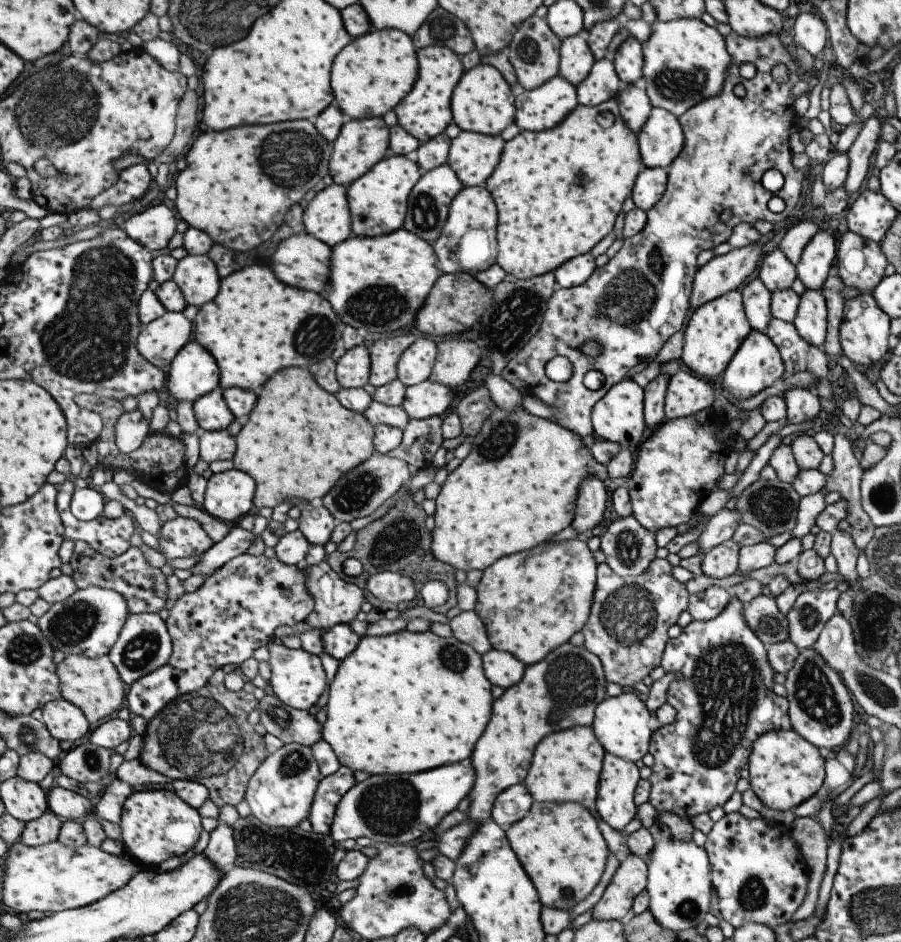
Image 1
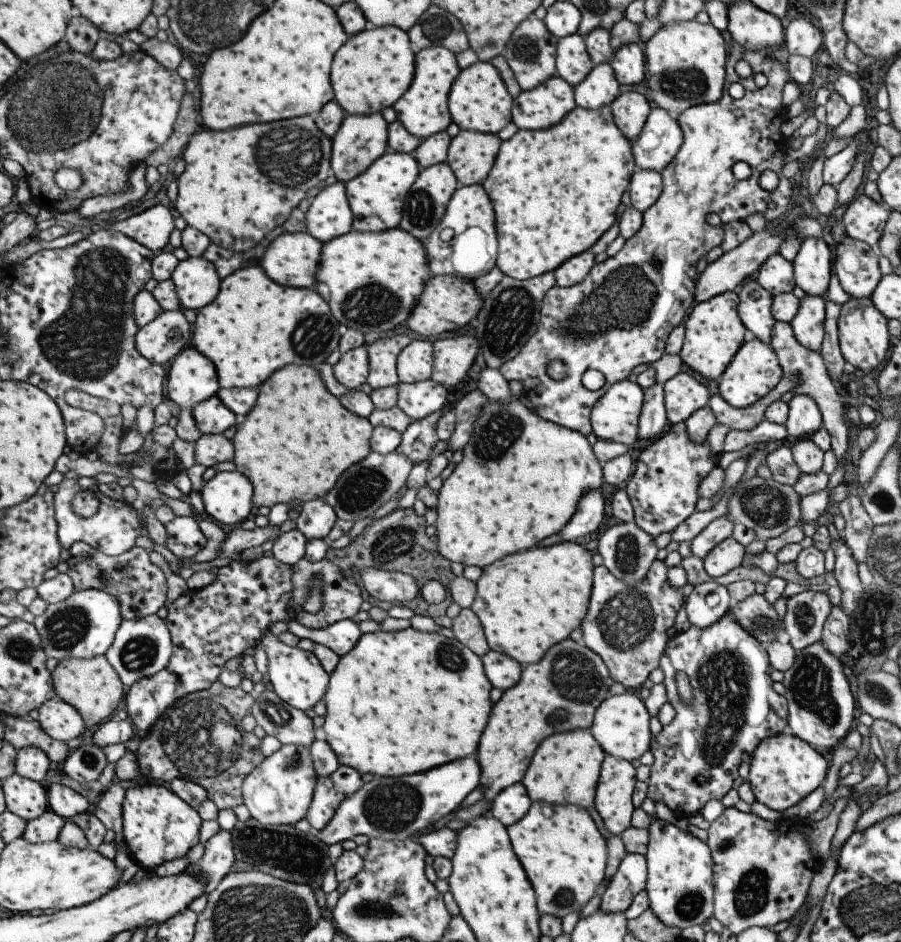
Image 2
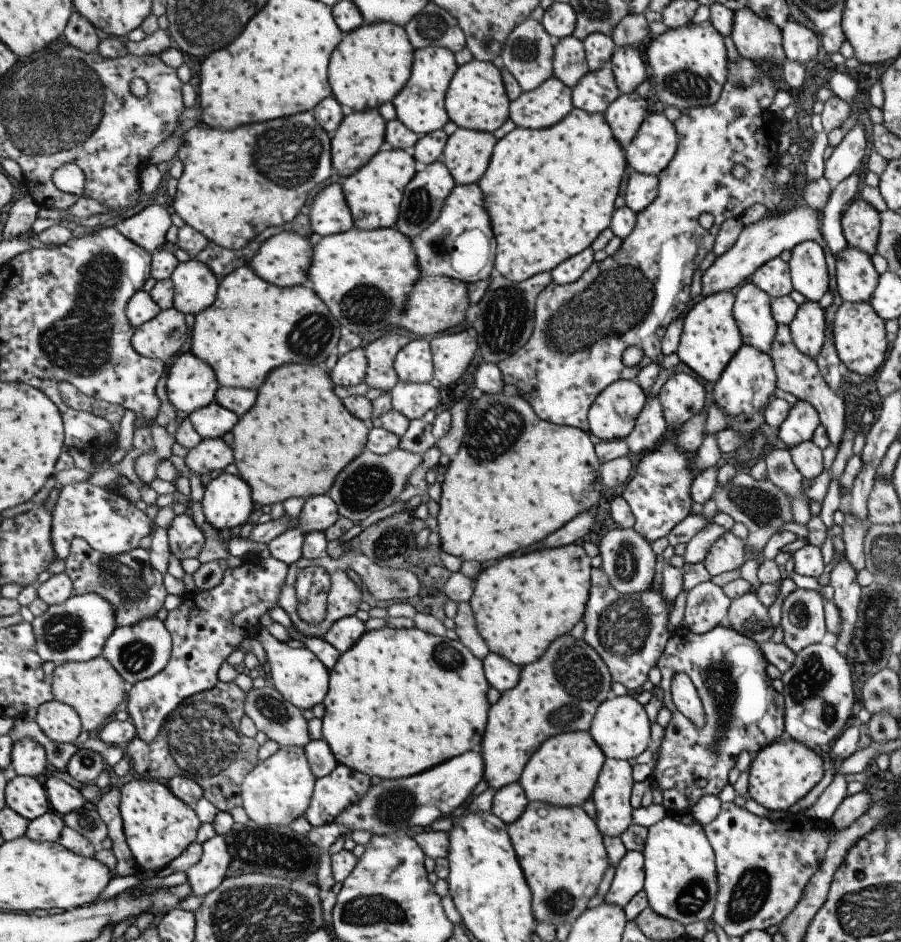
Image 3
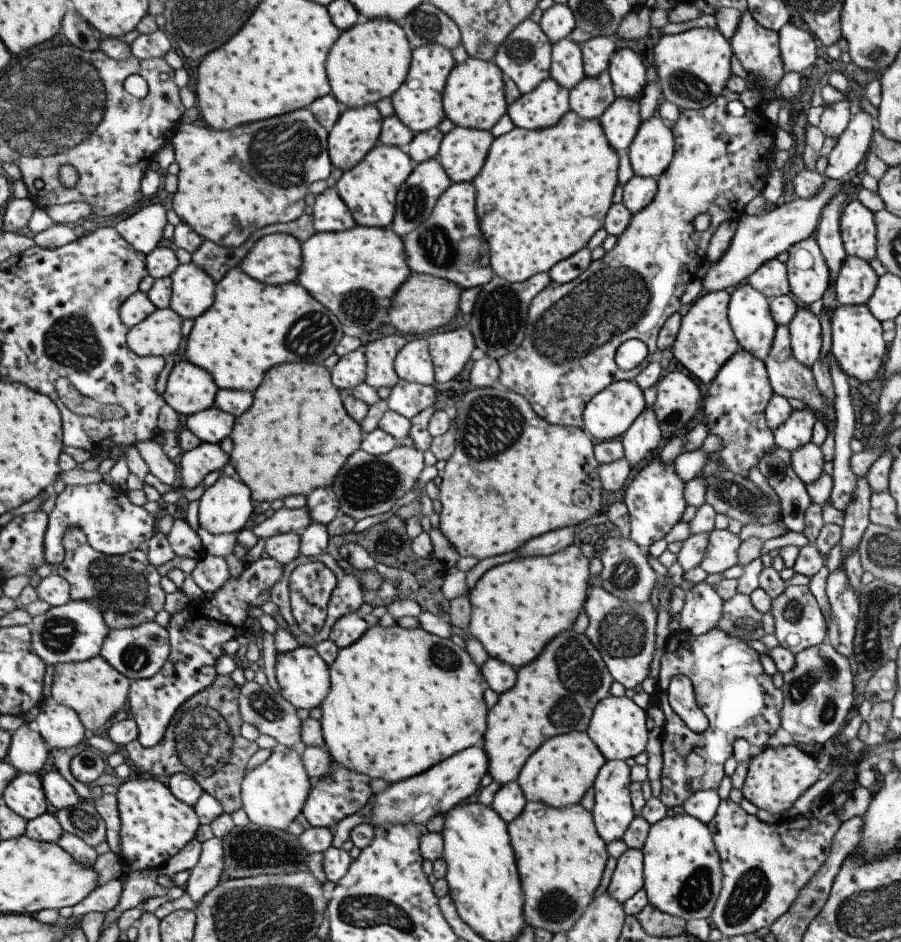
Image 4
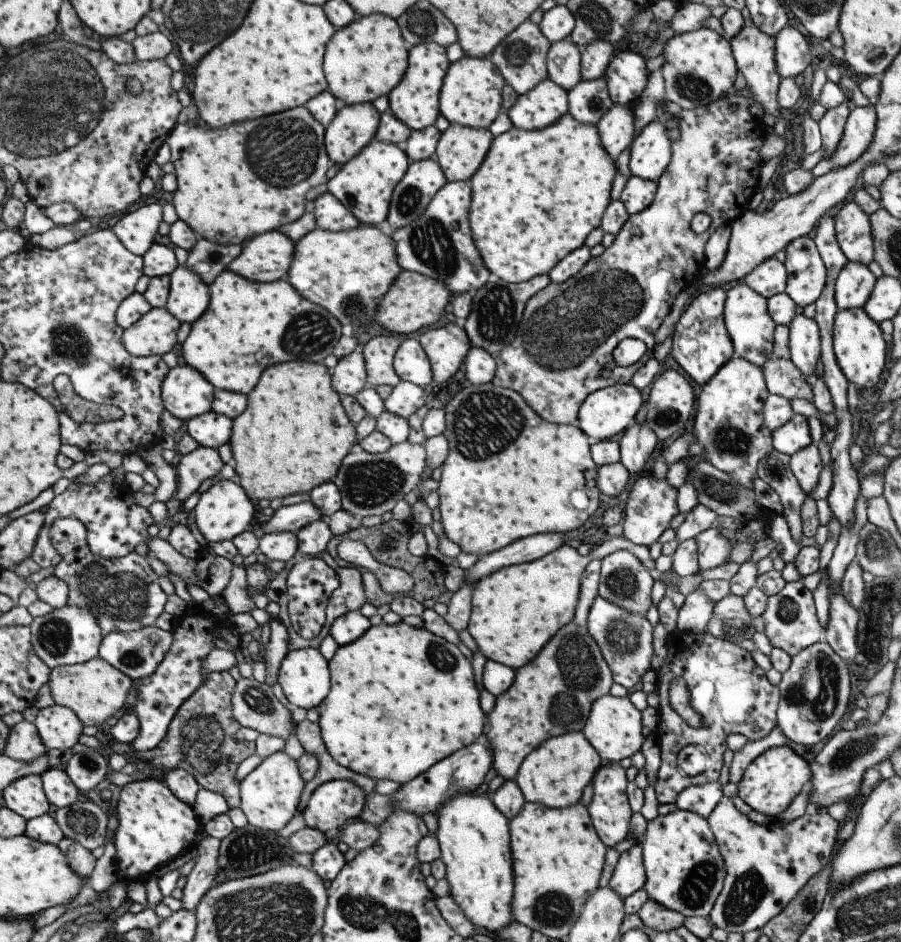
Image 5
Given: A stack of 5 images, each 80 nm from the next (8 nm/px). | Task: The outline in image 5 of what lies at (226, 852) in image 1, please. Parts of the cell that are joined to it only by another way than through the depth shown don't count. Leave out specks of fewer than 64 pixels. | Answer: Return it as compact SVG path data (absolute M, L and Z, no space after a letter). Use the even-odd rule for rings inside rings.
M211 836L200 842L197 848L197 861L186 877L186 884L183 888L181 899L185 909L195 910L204 896L215 886L217 875L221 870L221 845L222 840Z

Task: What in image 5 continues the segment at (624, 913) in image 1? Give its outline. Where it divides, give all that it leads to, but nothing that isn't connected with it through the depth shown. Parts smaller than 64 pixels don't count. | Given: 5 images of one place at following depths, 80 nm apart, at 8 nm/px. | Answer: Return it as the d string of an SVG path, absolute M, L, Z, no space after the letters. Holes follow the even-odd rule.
M633 845L629 850L619 853L608 887L623 900L641 889L644 882L642 850L639 845Z

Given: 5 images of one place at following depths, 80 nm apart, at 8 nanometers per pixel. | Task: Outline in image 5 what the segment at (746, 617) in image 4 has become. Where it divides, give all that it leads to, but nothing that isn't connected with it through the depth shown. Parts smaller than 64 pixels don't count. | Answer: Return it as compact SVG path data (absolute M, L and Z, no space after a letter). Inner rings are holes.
M729 594L714 604L711 618L706 622L705 631L709 631L712 637L738 644L741 640L751 639L751 635L755 632L751 622L753 617L747 612L742 597Z

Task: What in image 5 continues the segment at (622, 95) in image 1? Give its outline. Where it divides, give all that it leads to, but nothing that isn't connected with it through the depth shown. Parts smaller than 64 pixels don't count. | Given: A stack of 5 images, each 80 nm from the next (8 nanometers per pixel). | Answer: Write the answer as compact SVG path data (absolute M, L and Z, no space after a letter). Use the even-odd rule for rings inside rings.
M612 105L596 122L599 140L615 164L617 155L633 140L633 112L631 107Z

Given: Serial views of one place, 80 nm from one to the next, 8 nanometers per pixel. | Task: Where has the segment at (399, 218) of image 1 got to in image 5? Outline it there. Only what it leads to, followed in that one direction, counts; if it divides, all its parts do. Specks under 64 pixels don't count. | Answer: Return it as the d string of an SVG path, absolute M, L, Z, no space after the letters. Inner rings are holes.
M373 140L349 159L333 178L327 180L327 190L361 225L375 226L387 218L390 196L409 166L407 159L407 155L393 143Z

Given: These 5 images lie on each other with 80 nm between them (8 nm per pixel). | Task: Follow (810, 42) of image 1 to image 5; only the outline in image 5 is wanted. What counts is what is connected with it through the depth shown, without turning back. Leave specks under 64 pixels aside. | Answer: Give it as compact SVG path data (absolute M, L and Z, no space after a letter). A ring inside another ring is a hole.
M785 25L774 36L774 61L781 79L801 75L812 57L809 44L799 30Z

